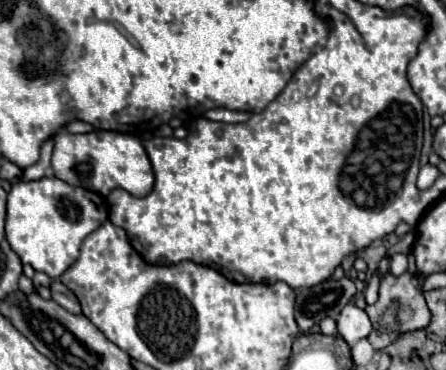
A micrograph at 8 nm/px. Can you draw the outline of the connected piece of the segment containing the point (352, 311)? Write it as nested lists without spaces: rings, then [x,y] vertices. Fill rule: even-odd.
[[[349,303],[337,319],[337,329],[339,329],[339,335],[345,339],[345,343],[353,347],[357,341],[369,337],[371,321],[363,309]]]

